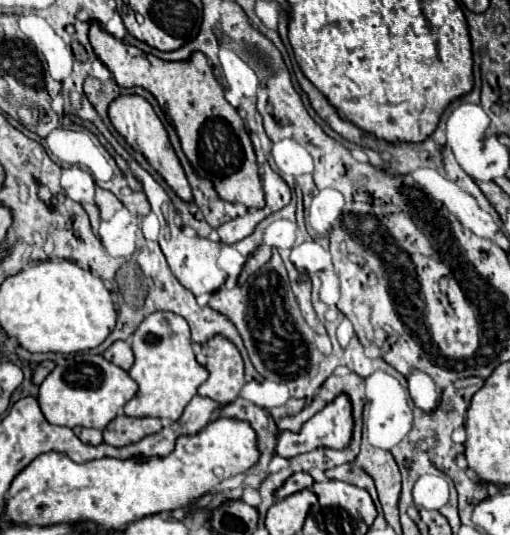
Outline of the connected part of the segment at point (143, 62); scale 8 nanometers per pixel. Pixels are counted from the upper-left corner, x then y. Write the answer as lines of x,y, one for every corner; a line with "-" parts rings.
98,24
90,26
90,44
120,88
140,86
158,100
162,112
174,126
194,172
200,178
208,178
224,202
238,202
246,208
266,206
250,134
246,132
238,110
226,102
224,88
214,78
212,66
202,52
196,52
188,62
164,62
152,54
130,56
126,44
104,32

